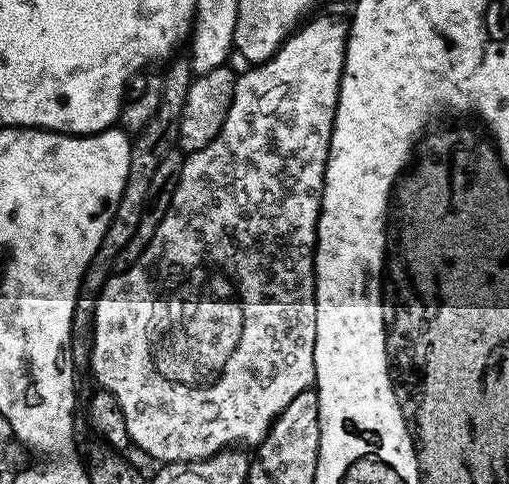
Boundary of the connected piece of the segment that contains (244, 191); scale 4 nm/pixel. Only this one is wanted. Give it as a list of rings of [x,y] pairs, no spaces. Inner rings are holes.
[[[319,16],[316,20],[310,20],[287,37],[272,60],[248,67],[248,72],[240,71],[236,75],[233,102],[229,106],[229,114],[225,114],[225,126],[221,126],[217,138],[213,138],[205,150],[197,150],[184,159],[167,212],[161,218],[149,246],[145,246],[141,258],[137,258],[129,270],[112,275],[95,297],[89,369],[99,383],[96,385],[117,398],[121,414],[125,414],[125,427],[129,430],[131,444],[139,447],[145,455],[163,460],[159,462],[164,465],[187,466],[236,446],[257,446],[266,438],[268,430],[283,413],[285,406],[289,406],[297,394],[308,391],[315,383],[315,231],[319,225],[319,209],[323,207],[323,179],[331,149],[331,131],[339,101],[349,24],[346,19],[338,20],[335,16]]]

